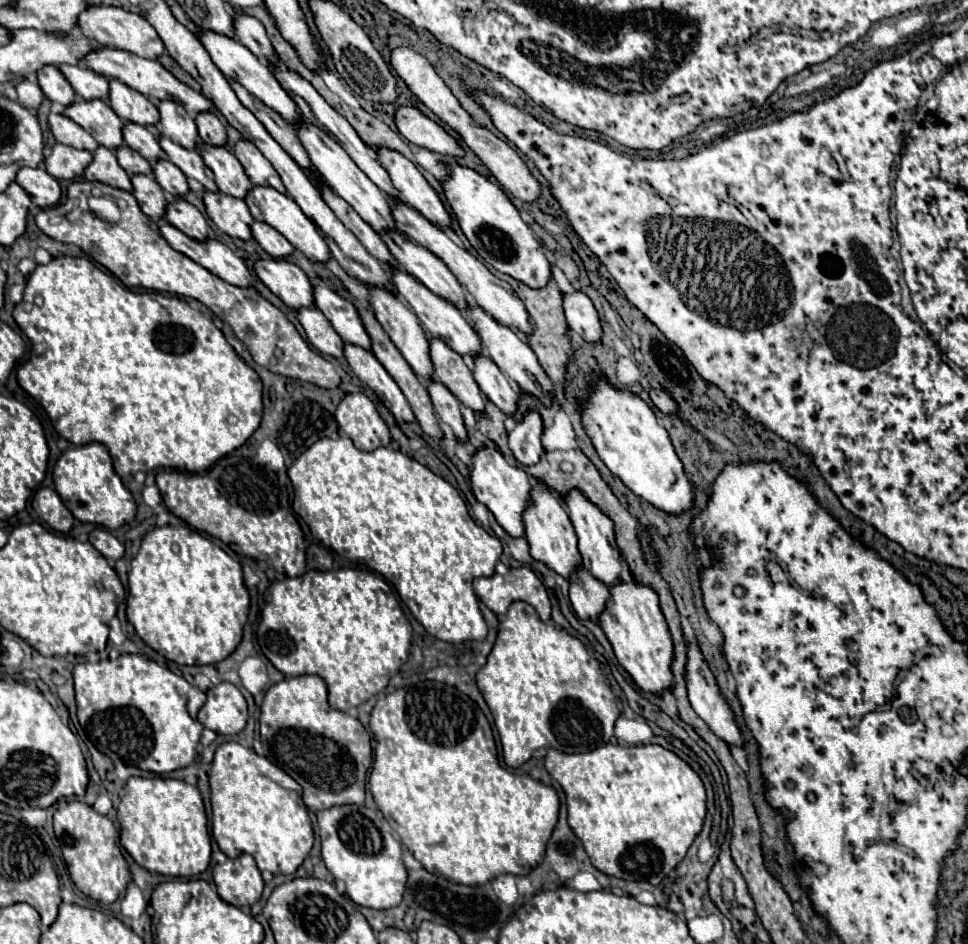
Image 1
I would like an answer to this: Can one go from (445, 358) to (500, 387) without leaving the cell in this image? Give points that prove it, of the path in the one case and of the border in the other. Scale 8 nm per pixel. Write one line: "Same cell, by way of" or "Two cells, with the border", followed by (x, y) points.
Two cells, with the border (471, 366), (471, 371), (474, 375), (474, 380), (476, 380), (476, 382), (478, 383), (480, 390), (483, 392), (483, 395), (487, 398), (487, 400)

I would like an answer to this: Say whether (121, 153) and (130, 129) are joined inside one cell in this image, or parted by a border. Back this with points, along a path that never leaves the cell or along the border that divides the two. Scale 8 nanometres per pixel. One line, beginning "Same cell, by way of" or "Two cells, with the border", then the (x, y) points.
Two cells, with the border (124, 143), (126, 143), (130, 148), (132, 148), (132, 150), (138, 152), (140, 156), (143, 156), (151, 165), (153, 165)

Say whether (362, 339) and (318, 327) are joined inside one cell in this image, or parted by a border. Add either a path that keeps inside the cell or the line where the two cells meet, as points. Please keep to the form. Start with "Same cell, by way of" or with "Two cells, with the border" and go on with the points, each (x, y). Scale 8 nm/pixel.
Two cells, with the border (315, 307), (324, 314), (325, 319), (328, 319), (329, 323), (332, 323), (334, 330), (338, 332), (345, 343)

